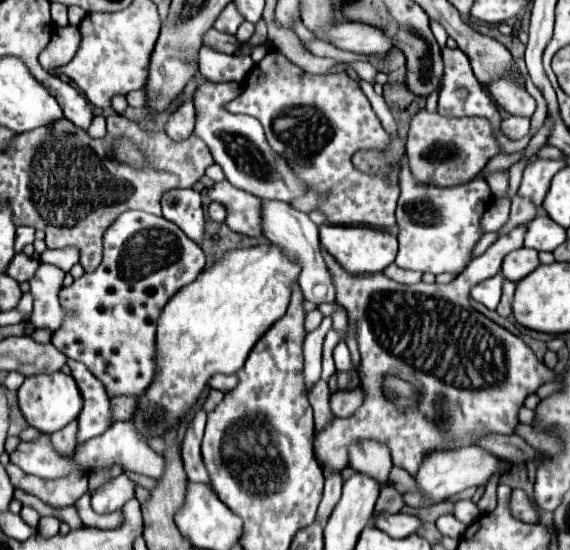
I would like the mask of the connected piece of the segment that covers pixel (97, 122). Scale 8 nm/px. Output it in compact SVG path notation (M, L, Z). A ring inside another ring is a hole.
M95 116L87 134L91 138L103 138L106 134L106 119L102 116Z

